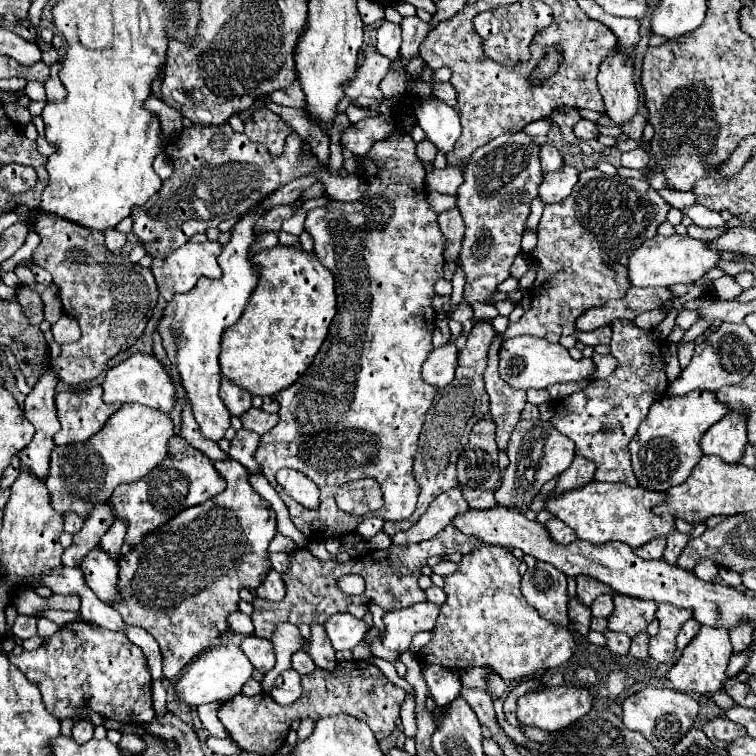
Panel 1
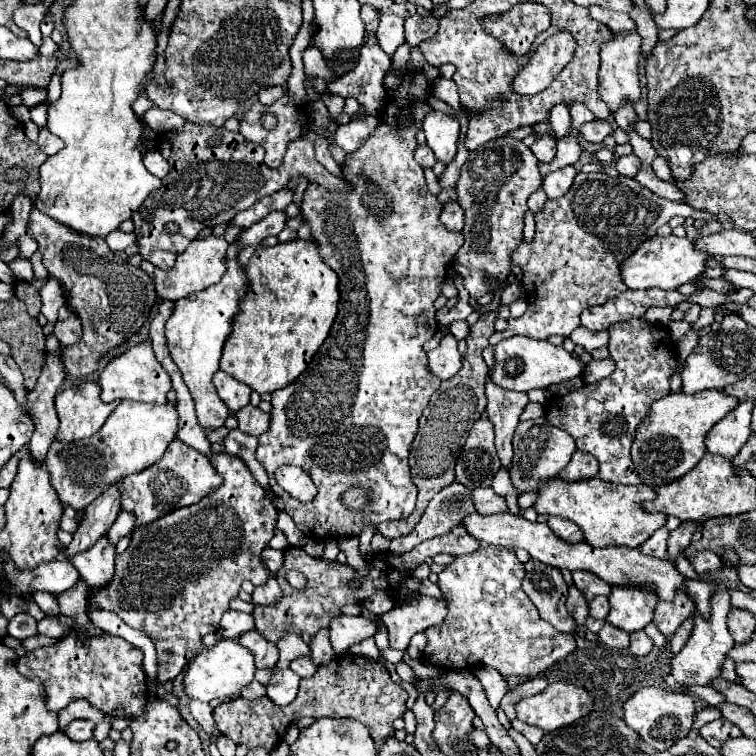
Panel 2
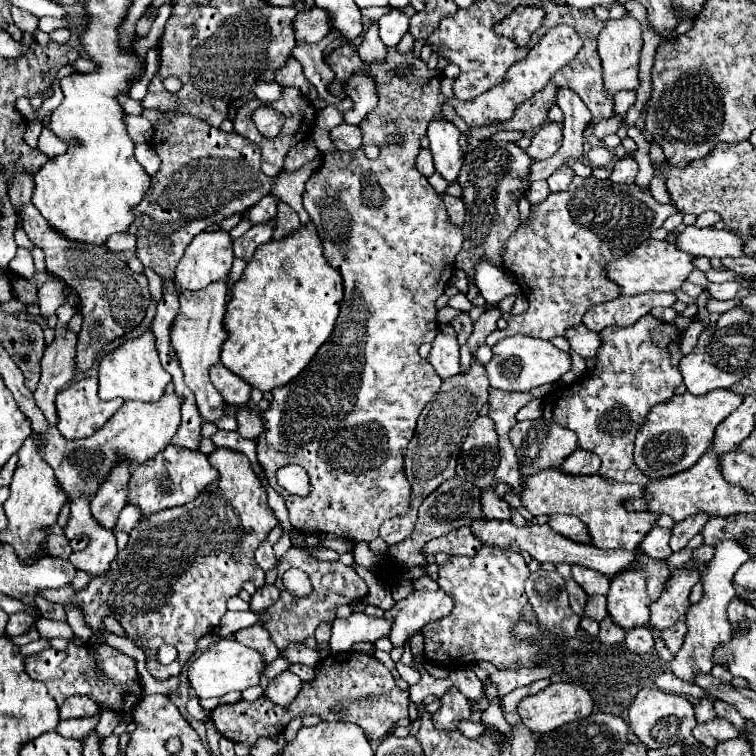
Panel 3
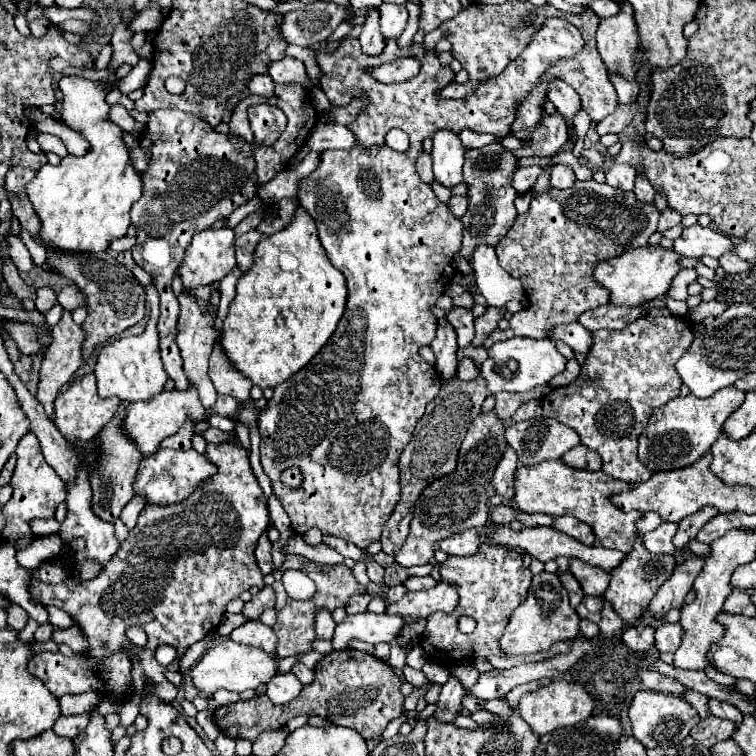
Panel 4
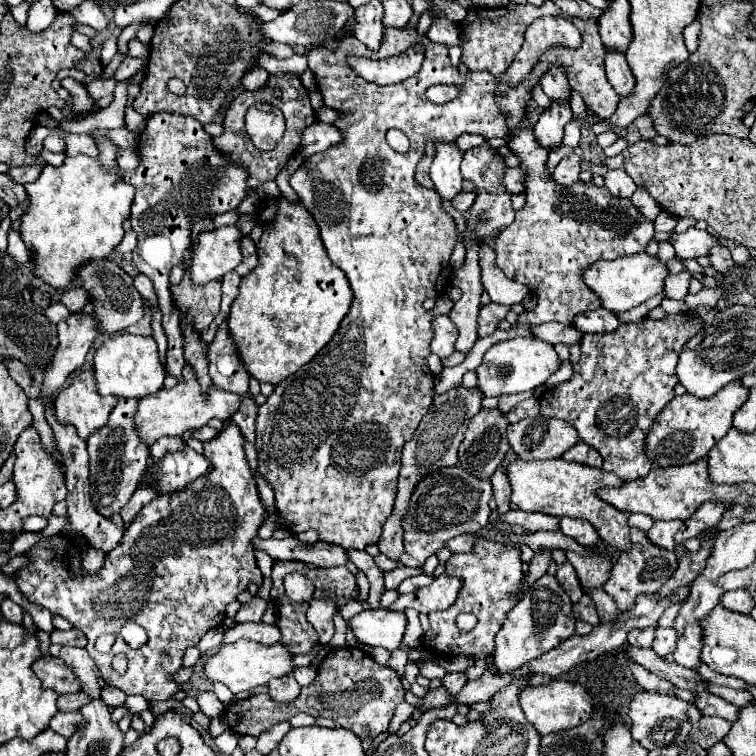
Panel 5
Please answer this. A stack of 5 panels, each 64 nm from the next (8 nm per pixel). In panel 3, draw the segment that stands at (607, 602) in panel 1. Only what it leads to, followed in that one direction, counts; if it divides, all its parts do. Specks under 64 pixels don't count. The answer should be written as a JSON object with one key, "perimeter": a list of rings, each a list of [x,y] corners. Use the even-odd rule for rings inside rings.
{"perimeter":[[[592,596],[586,602],[586,616],[594,618],[596,622],[602,622],[608,616],[606,610],[606,596]]]}

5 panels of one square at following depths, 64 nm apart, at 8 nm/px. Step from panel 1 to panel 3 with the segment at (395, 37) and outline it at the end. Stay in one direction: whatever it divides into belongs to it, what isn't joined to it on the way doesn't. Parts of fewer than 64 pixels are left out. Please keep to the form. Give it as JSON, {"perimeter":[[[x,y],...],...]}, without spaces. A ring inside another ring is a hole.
{"perimeter":[[[392,10],[390,14],[378,20],[378,26],[380,26],[380,40],[384,42],[384,46],[394,48],[408,32],[408,16],[398,10]]]}

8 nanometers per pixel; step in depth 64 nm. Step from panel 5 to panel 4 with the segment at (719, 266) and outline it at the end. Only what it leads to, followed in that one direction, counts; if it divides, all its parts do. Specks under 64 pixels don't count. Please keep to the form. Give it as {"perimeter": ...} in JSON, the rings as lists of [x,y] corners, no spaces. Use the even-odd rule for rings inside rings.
{"perimeter":[[[726,252],[724,256],[718,258],[720,266],[728,272],[728,274],[740,274],[740,272],[750,272],[754,266],[742,258],[738,258],[734,252]]]}

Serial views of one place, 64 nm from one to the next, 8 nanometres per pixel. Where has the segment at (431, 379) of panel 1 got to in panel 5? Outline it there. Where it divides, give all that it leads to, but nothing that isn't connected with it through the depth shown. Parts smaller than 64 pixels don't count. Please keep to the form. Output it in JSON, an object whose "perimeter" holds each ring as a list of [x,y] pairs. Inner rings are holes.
{"perimeter":[[[434,316],[434,340],[430,344],[430,350],[440,358],[448,358],[454,354],[454,344],[456,344],[456,336],[458,330],[452,324],[452,320],[448,316]]]}

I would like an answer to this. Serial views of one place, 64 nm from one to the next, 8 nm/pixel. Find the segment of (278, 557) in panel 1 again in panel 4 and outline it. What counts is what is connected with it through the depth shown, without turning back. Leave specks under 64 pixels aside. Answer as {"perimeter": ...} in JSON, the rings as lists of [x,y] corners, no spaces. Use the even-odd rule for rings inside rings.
{"perimeter":[[[262,536],[258,540],[258,546],[256,546],[256,560],[258,560],[258,566],[262,570],[262,574],[268,574],[272,570],[272,556],[270,556],[270,540],[268,536]]]}

